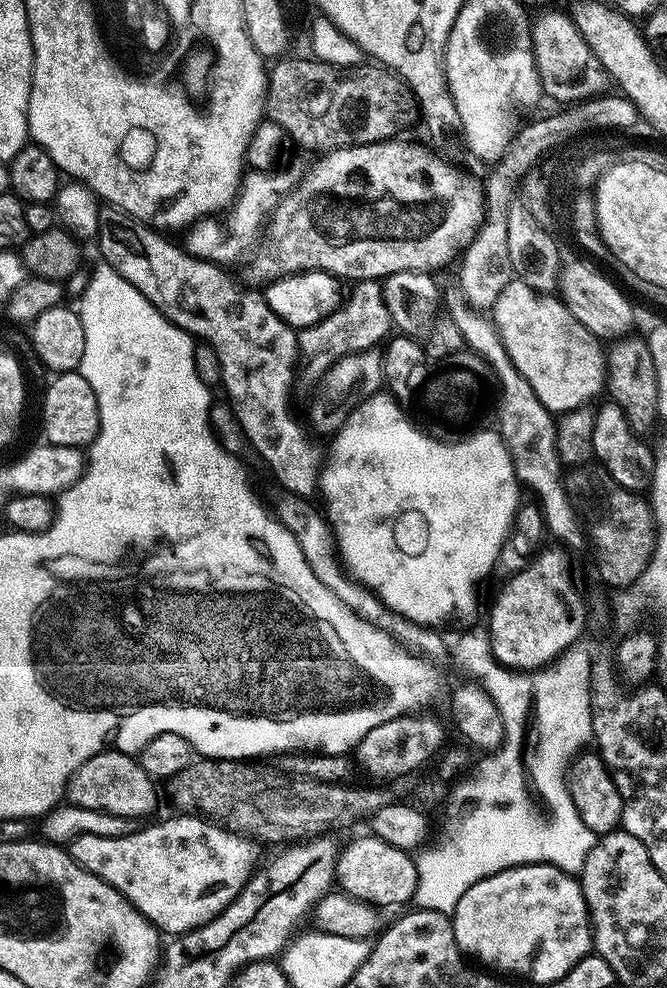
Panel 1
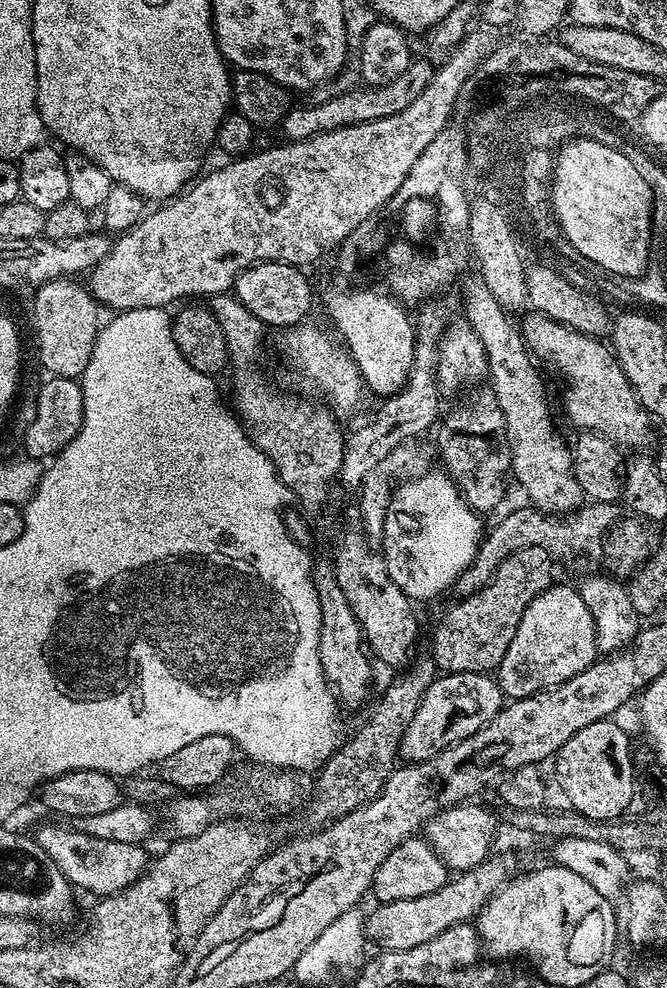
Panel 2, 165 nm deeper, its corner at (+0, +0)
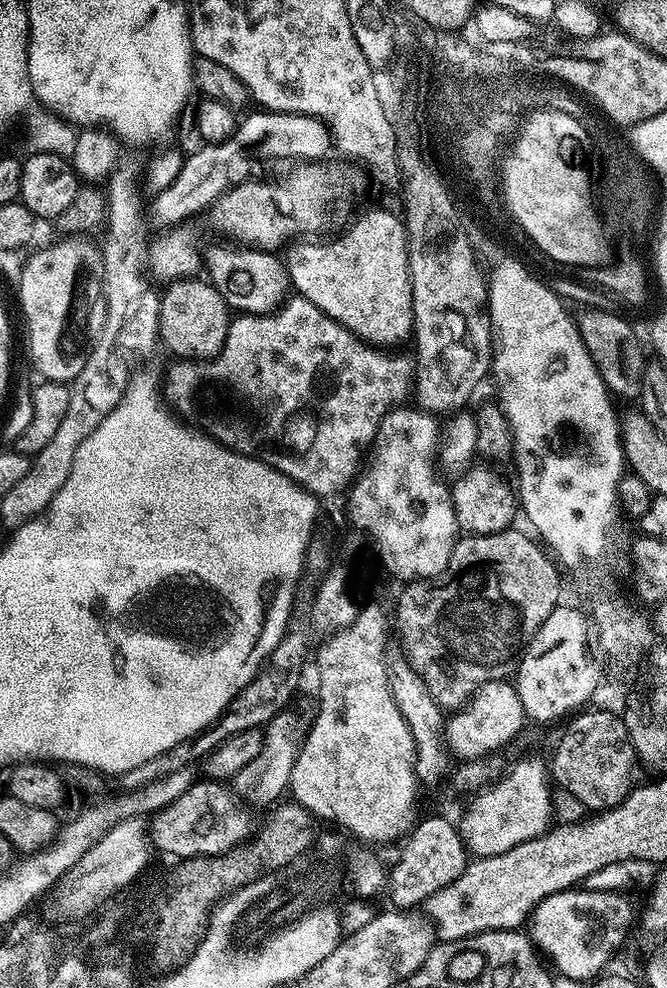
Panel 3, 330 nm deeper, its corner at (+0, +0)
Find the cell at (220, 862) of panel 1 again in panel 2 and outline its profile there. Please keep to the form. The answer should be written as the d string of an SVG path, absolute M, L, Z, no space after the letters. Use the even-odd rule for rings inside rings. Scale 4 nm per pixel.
M44 824L37 832L34 832L36 843L50 854L54 866L62 870L62 874L72 883L73 889L80 890L85 888L88 892L93 892L93 897L103 898L112 896L116 892L122 891L126 886L130 886L144 872L146 859L144 860L144 848L139 844L130 842L106 842L102 838L90 838L90 834L74 832L67 826L59 828L56 824Z

